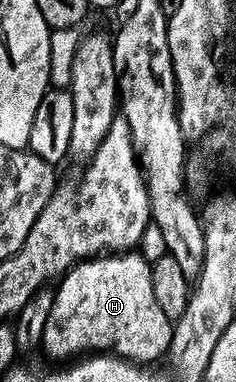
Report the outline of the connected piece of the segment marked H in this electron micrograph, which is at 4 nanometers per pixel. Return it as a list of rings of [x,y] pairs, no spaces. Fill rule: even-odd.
[[[109,253],[101,255],[95,259],[85,259],[77,262],[76,266],[70,268],[68,272],[59,280],[55,288],[54,309],[50,309],[50,317],[46,321],[44,330],[44,342],[42,351],[45,351],[52,359],[56,361],[72,361],[77,357],[87,356],[89,353],[107,353],[109,355],[118,355],[121,359],[128,359],[132,363],[141,365],[155,364],[155,359],[163,360],[168,354],[168,346],[172,340],[173,320],[166,317],[162,305],[158,305],[158,297],[154,293],[154,281],[152,280],[152,264],[139,253]]]

